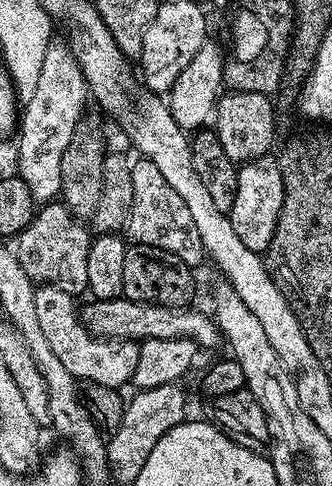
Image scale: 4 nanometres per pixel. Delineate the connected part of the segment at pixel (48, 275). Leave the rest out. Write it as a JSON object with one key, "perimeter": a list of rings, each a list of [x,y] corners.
{"perimeter":[[[44,203],[36,210],[31,224],[17,236],[21,269],[25,269],[25,273],[36,285],[56,287],[70,295],[82,296],[88,290],[88,256],[92,240],[92,232],[76,219],[64,203]]]}

